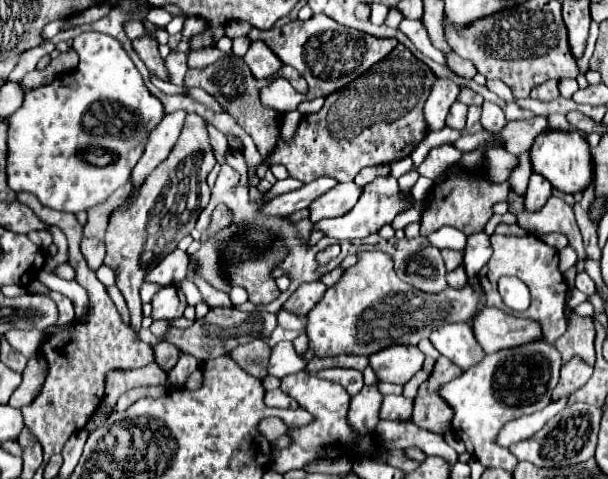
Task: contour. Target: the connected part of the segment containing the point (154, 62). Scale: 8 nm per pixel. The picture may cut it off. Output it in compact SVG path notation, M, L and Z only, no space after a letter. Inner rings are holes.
M145 34L141 38L135 38L133 40L133 48L137 52L137 56L143 60L143 64L149 68L149 70L155 70L157 76L161 80L167 80L167 70L165 70L165 64L157 52L157 40L151 36L151 34Z

